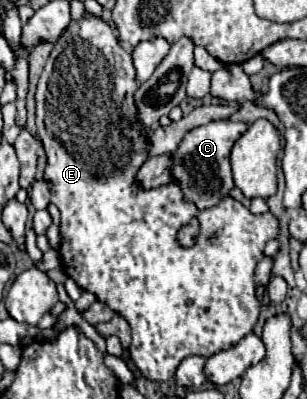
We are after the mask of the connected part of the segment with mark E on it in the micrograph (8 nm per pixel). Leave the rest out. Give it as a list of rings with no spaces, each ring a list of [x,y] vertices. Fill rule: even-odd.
[[[86,16],[78,22],[72,22],[66,32],[62,32],[62,36],[58,38],[46,66],[44,72],[40,76],[38,82],[38,90],[36,90],[36,126],[38,126],[38,138],[44,144],[44,152],[48,156],[48,166],[44,170],[44,180],[50,182],[50,192],[52,192],[52,204],[58,206],[60,210],[60,260],[62,260],[62,270],[66,272],[66,276],[70,276],[82,290],[92,292],[102,304],[110,306],[114,312],[118,312],[120,316],[126,318],[126,322],[132,328],[132,344],[130,344],[130,356],[132,362],[138,366],[138,370],[142,372],[144,378],[154,380],[154,382],[164,382],[170,380],[178,368],[178,364],[188,358],[188,356],[212,356],[216,352],[228,350],[230,346],[238,344],[246,334],[252,332],[258,314],[260,314],[260,302],[254,296],[256,284],[254,284],[254,268],[256,264],[264,258],[264,246],[268,240],[276,238],[278,234],[278,220],[266,212],[266,214],[258,214],[254,216],[248,208],[244,208],[240,202],[236,202],[234,198],[222,198],[220,204],[212,206],[212,208],[196,208],[196,204],[186,202],[182,188],[172,182],[172,184],[164,184],[158,188],[150,188],[144,190],[138,182],[136,182],[136,172],[142,168],[142,164],[148,160],[148,150],[150,150],[150,140],[144,138],[144,132],[140,128],[138,122],[138,110],[134,104],[134,92],[138,90],[138,80],[136,80],[136,70],[134,70],[134,62],[128,50],[124,50],[124,46],[120,46],[116,34],[112,32],[112,28],[102,22],[102,18],[96,16]],[[192,216],[196,216],[200,220],[200,234],[196,238],[196,246],[192,248],[182,248],[176,242],[176,232],[180,226],[184,226]]]

